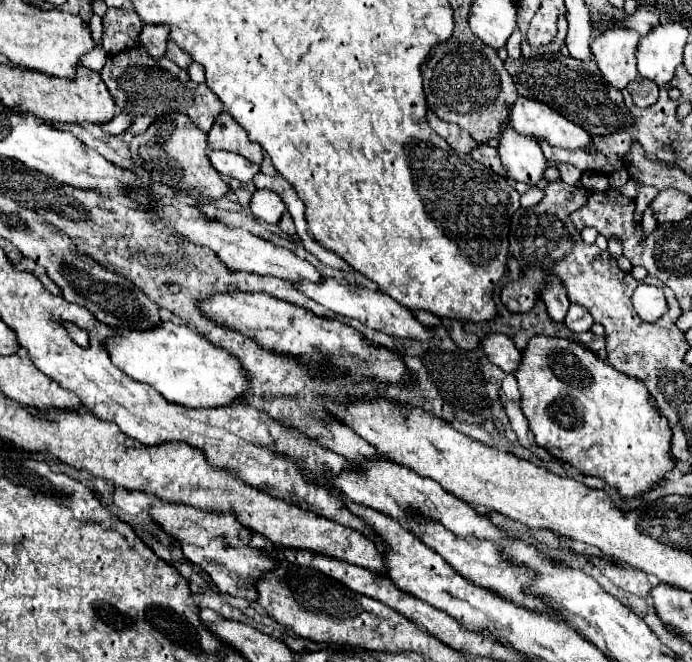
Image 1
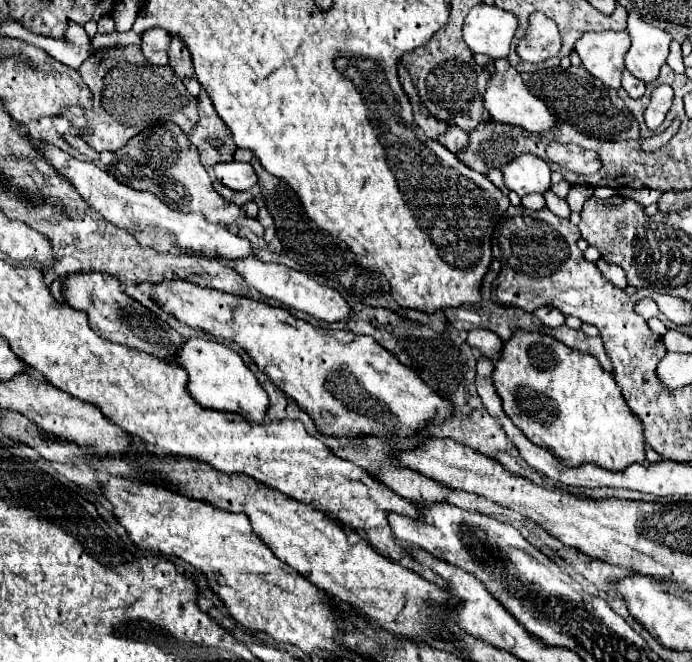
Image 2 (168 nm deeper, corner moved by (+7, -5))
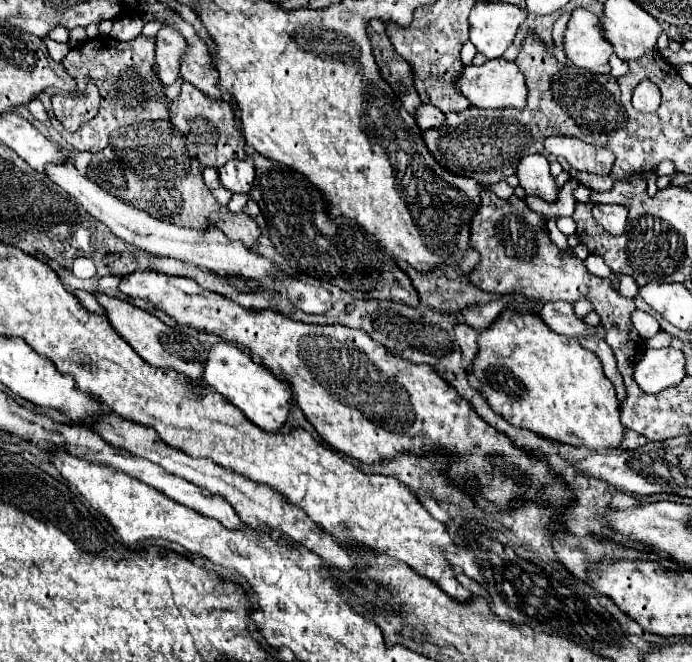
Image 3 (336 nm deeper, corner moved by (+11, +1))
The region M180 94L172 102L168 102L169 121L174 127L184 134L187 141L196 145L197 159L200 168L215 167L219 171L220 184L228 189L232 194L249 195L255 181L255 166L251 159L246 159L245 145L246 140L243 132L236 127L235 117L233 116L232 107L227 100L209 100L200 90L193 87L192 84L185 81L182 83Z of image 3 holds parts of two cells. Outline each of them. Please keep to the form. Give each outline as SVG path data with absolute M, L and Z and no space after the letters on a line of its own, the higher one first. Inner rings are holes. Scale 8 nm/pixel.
M185 80L181 89L176 99L168 102L169 121L184 134L187 141L196 145L200 168L220 168L228 160L246 159L244 147L247 143L243 132L236 127L232 107L227 100L209 100L208 96Z
M251 159L228 160L218 168L220 184L232 194L249 195L255 181L255 166Z

